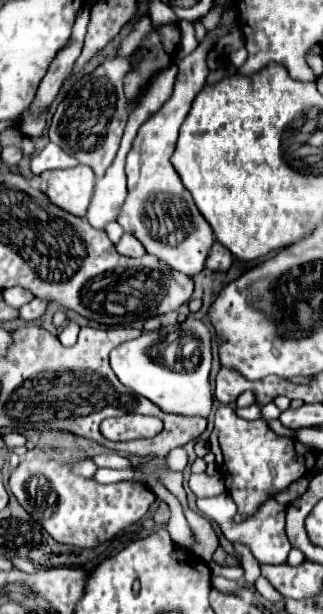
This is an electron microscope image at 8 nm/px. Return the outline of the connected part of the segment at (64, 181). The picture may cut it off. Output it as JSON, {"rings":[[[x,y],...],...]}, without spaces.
{"rings":[[[77,165],[73,169],[45,171],[41,175],[41,191],[61,209],[83,217],[89,209],[95,189],[93,169]]]}

